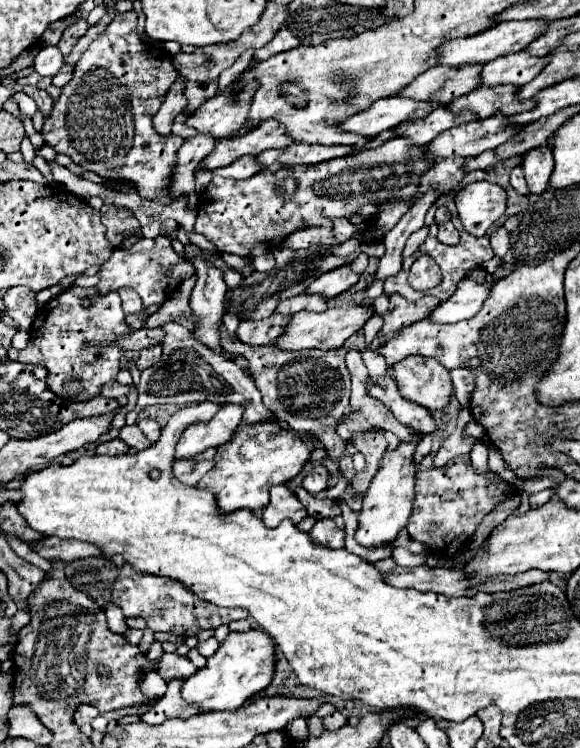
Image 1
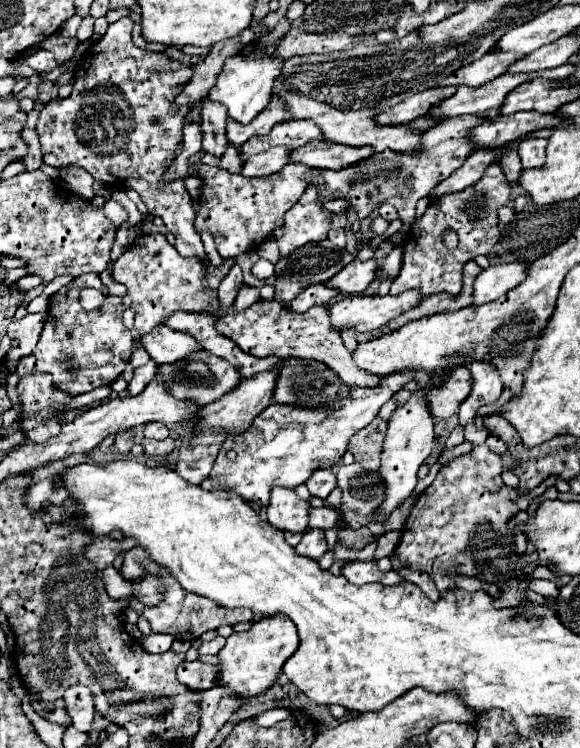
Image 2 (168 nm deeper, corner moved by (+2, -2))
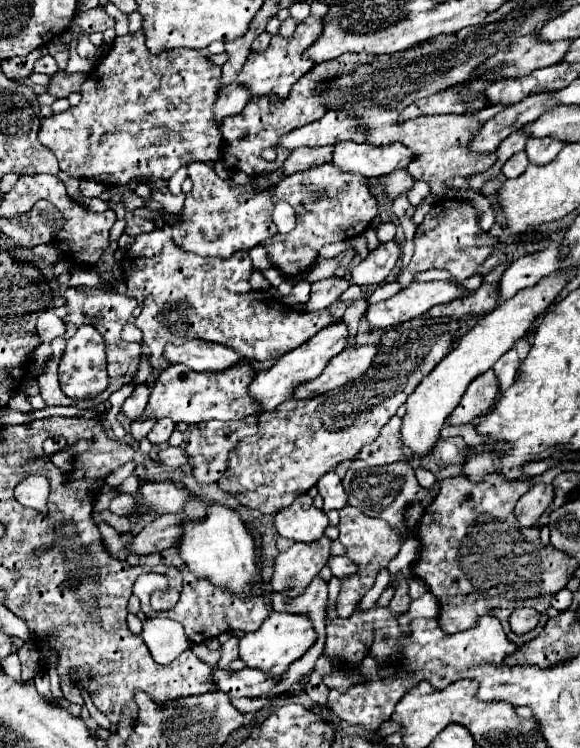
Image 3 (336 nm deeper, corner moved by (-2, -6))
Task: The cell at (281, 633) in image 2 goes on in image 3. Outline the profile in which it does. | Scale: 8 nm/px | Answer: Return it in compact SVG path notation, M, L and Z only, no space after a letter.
M270 612L270 616L264 620L264 624L252 632L244 634L240 638L240 660L248 668L258 668L262 672L270 672L270 676L282 676L288 666L298 660L312 644L316 642L316 632L304 614L290 614L290 612Z

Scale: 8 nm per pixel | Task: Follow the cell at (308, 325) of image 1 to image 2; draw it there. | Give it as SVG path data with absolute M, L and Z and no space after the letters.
M408 290L400 296L348 296L330 306L330 320L338 330L352 326L358 332L372 332L422 300L424 296L418 290Z

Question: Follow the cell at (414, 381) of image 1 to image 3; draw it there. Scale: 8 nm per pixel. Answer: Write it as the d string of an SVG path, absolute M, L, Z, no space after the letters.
M488 370L470 382L460 404L454 408L454 412L448 416L446 422L452 426L472 422L476 416L490 410L496 396L498 396L498 382L496 382L494 372Z

